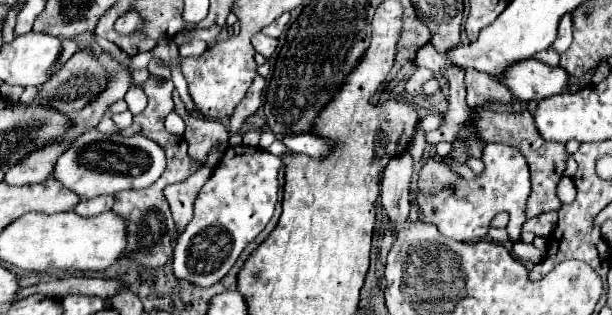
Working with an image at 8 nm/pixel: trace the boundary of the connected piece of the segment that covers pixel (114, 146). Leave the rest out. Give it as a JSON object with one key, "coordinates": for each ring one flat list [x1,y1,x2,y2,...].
{"coordinates":[[91,130,73,142,73,146,57,160,53,176,81,198,95,198,101,194,117,194,123,190,149,188,165,170,165,154,161,146,145,136,107,136]]}

